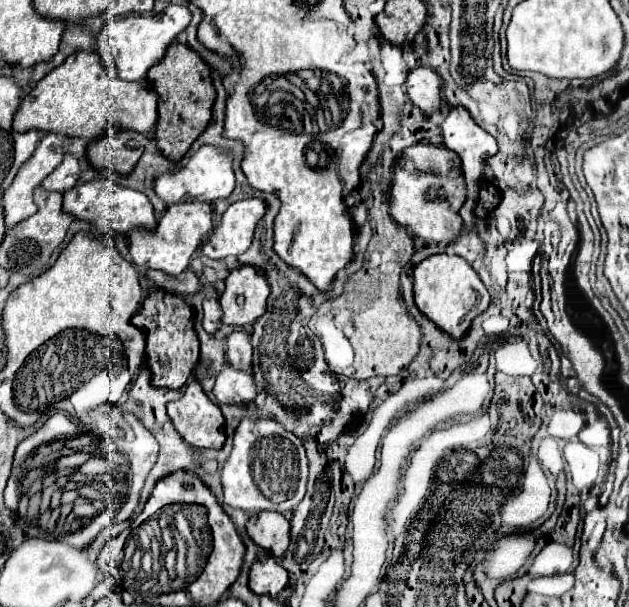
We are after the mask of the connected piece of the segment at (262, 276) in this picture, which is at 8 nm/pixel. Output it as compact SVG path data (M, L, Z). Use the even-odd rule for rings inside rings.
M244 265L230 271L226 277L226 289L220 297L224 311L222 323L228 325L252 325L266 313L266 299L270 295L270 285L266 273Z

